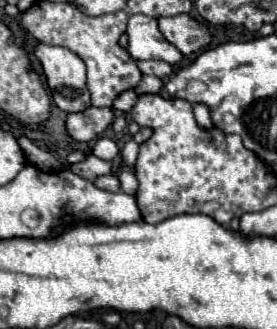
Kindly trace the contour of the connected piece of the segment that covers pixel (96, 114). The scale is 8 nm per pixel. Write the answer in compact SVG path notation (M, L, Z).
M87 108L67 116L67 132L77 142L89 142L97 138L113 120L111 108Z

